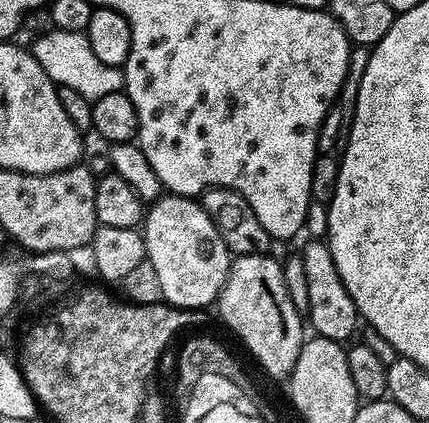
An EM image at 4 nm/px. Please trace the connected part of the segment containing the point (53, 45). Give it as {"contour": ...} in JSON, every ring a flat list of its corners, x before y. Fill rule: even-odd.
{"contour":[[55,28,49,31,49,34,42,35,36,43,31,43,30,49,38,64,42,64,46,76,50,76,50,80,56,83,57,87,70,88,91,103,97,102,102,96,110,96,110,92,124,90,123,69,102,64,102,60,98,60,98,56,94,56,90,48,87,33,66,32]]}

